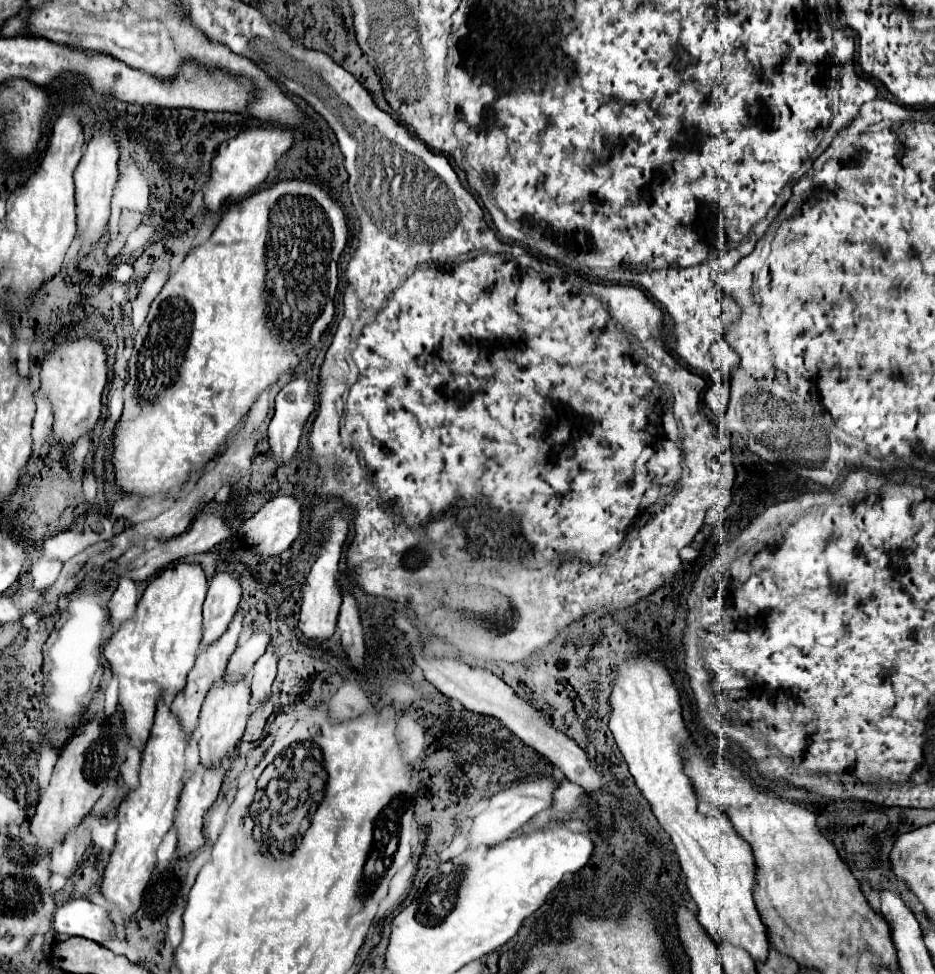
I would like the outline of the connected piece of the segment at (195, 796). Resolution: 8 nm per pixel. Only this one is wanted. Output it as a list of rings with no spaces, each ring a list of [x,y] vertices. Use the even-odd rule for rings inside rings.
[[[199,765],[195,775],[185,783],[173,825],[177,831],[177,857],[187,857],[205,845],[203,817],[217,799],[223,775],[225,767],[207,771],[207,767]]]

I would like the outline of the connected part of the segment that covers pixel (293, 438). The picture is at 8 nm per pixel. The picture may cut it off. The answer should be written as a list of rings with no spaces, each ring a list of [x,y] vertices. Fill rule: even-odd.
[[[297,375],[295,379],[291,379],[291,383],[287,383],[279,395],[277,395],[277,401],[275,401],[275,415],[269,423],[269,429],[267,429],[267,439],[269,439],[269,453],[271,453],[271,459],[279,465],[287,465],[295,451],[297,451],[297,445],[299,445],[299,437],[301,437],[301,431],[303,431],[303,425],[307,421],[307,417],[313,413],[315,409],[315,393],[309,391],[309,377],[307,375]]]

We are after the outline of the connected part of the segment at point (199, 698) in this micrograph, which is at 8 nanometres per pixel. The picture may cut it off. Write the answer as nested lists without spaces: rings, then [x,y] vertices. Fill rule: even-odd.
[[[237,613],[235,619],[231,621],[231,627],[227,629],[227,633],[225,633],[219,641],[215,641],[211,647],[205,647],[205,649],[199,653],[199,657],[197,657],[197,661],[195,661],[195,667],[189,671],[187,687],[185,687],[185,689],[179,693],[179,697],[175,697],[175,701],[171,703],[171,711],[179,717],[181,727],[183,727],[183,731],[185,731],[187,735],[193,735],[193,729],[195,729],[195,725],[197,725],[197,717],[199,717],[201,705],[203,705],[203,701],[205,701],[209,689],[211,689],[211,687],[223,677],[223,673],[225,673],[227,661],[229,661],[231,653],[233,653],[235,647],[237,647],[237,639],[239,639],[239,633],[241,633],[241,621],[243,621],[243,615]]]

